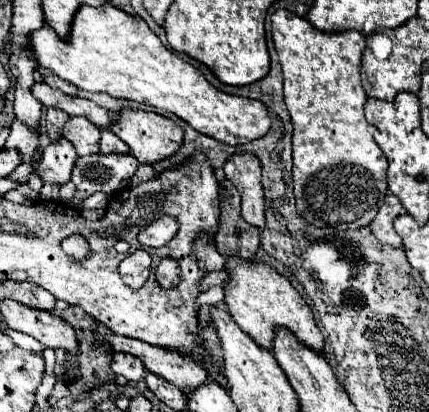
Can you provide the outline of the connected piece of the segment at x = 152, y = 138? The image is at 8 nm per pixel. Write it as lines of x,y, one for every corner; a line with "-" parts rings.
133,109
121,111
109,131
113,131
119,139
123,139
131,147
131,155
135,155
135,159
145,165
155,165
171,157
183,145
183,129
175,121
147,111
133,111

